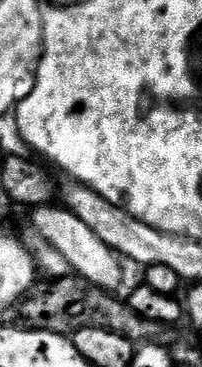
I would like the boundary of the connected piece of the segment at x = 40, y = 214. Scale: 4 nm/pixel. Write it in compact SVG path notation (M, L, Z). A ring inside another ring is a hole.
M47 205L33 208L32 215L35 229L46 238L43 240L49 246L56 249L56 253L60 253L60 257L64 257L67 268L73 274L103 287L105 291L114 293L119 290L117 287L122 283L123 260L108 245L104 245L104 241L100 241L100 237L96 237L96 233L92 233L92 229L88 229L80 217L76 217L76 213L67 211L62 205Z

